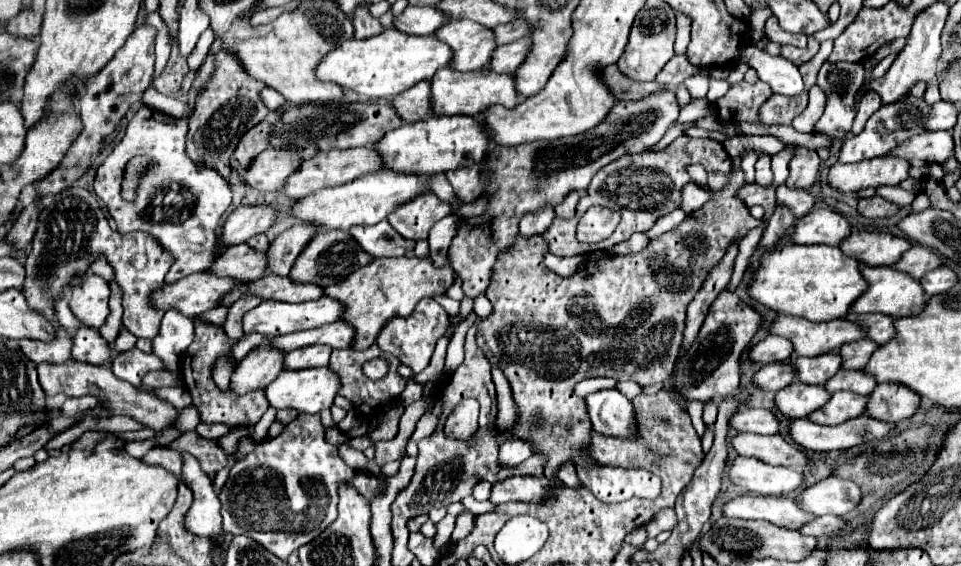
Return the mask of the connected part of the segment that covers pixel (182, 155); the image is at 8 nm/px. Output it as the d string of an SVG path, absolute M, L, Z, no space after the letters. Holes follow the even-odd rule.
M142 106L134 114L134 118L128 122L122 140L114 146L110 156L98 166L96 178L94 178L94 192L106 204L106 208L108 208L110 216L114 218L116 228L118 228L120 234L128 234L128 232L136 232L136 230L146 232L146 234L154 236L154 240L158 240L160 246L164 246L166 252L172 254L174 262L172 262L172 268L166 274L168 284L178 282L180 278L190 276L194 272L202 272L214 262L214 244L218 240L216 226L218 226L222 214L226 212L226 208L230 206L230 200L232 200L230 186L218 174L218 170L208 168L208 166L200 166L200 164L196 164L188 158L188 154L186 154L186 134L188 134L188 122L182 122L182 120L172 118L168 114L162 114L160 110ZM134 156L150 156L152 166L140 176L134 202L126 202L120 196L120 186L122 186L126 162Z

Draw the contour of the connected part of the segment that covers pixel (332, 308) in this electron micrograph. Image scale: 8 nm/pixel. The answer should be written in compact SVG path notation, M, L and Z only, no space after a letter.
M322 296L318 300L310 300L310 302L298 302L298 304L286 304L286 302L266 300L260 306L256 306L254 310L250 310L250 312L244 314L242 328L244 328L244 334L258 332L264 338L270 338L270 336L282 336L282 334L288 334L288 332L318 328L318 326L330 324L330 322L336 322L342 316L342 312L344 312L342 304L336 302L336 300L332 300L332 298L328 298L328 296Z

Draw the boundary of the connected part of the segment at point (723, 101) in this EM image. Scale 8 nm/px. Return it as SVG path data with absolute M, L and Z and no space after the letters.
M740 82L736 86L732 86L718 102L716 102L716 110L718 110L718 118L728 120L728 122L758 122L758 108L764 100L768 100L772 96L770 86L766 86L764 82L756 82L756 84L748 84L748 82Z

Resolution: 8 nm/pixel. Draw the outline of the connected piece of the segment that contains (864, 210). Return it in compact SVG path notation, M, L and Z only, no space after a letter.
M874 196L874 198L864 198L858 202L858 212L864 218L892 218L896 212L900 210L898 204L892 204L888 200L884 200L882 196Z

